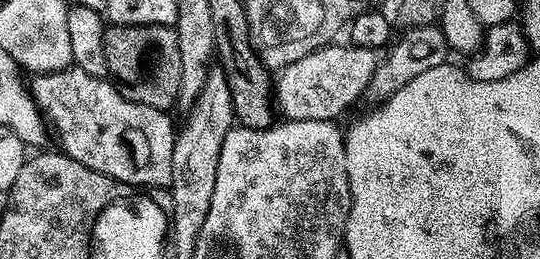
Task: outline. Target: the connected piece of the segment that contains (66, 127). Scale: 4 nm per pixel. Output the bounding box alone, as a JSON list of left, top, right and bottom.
[30,67,177,186]

